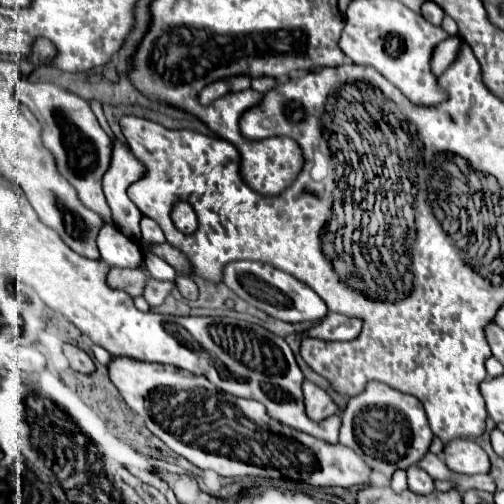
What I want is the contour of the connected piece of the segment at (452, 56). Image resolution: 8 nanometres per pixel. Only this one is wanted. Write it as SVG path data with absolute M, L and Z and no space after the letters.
M448 36L444 42L440 42L434 50L434 58L432 58L432 68L434 74L444 74L444 70L456 60L458 50L460 50L462 40L458 36Z

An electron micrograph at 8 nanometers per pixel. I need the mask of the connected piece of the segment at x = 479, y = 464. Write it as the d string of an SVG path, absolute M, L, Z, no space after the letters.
M456 438L444 446L442 458L448 470L456 474L488 474L490 460L488 454L470 438Z

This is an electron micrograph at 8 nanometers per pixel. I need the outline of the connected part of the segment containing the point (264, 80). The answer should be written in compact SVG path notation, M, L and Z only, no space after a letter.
M260 76L260 78L254 78L252 80L252 88L258 90L258 92L268 92L272 86L276 86L276 78L268 78L268 76Z

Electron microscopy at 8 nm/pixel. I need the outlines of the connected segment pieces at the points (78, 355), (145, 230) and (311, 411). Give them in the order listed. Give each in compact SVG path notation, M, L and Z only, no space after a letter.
M64 344L64 356L68 358L70 362L70 368L82 372L82 374L92 374L96 368L94 368L94 362L92 358L80 350L78 346L72 346L72 344Z
M142 218L142 224L140 224L140 228L142 228L142 238L140 238L140 246L148 246L148 244L162 244L166 238L164 238L164 234L162 234L162 230L160 230L160 226L154 222L154 220L150 220L150 218Z
M304 382L304 404L306 404L306 412L312 420L324 420L328 416L340 414L340 408L336 406L336 402L330 398L330 394L326 390L322 390L320 386L316 386L314 382Z

